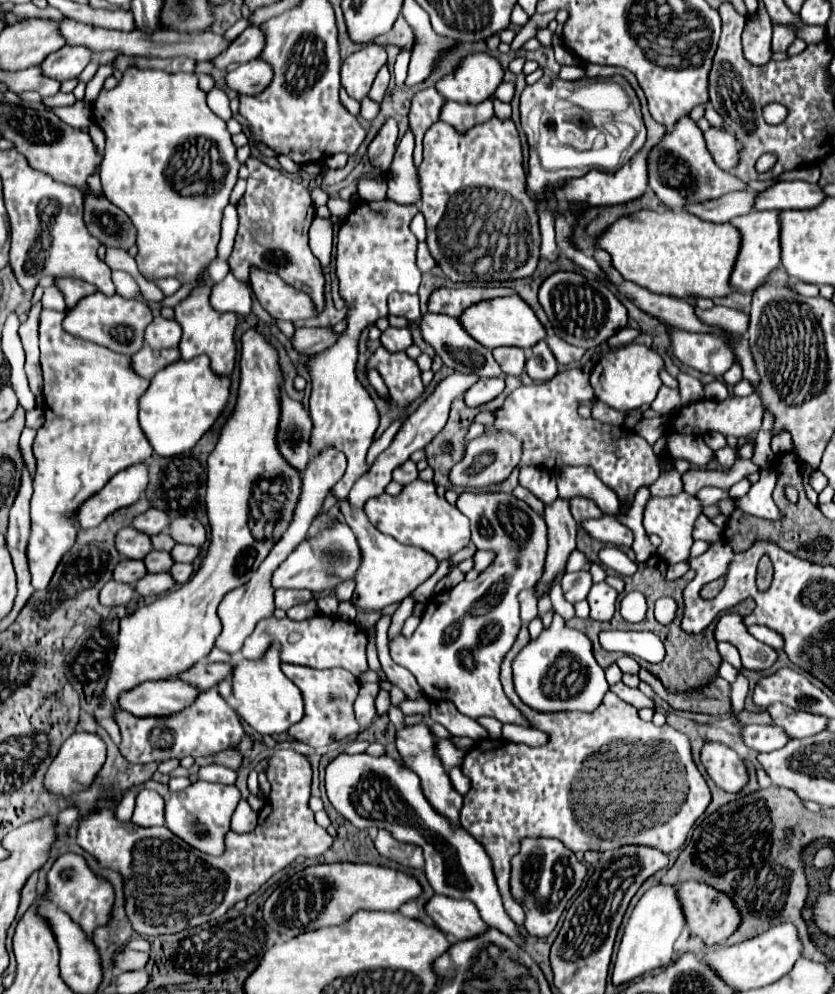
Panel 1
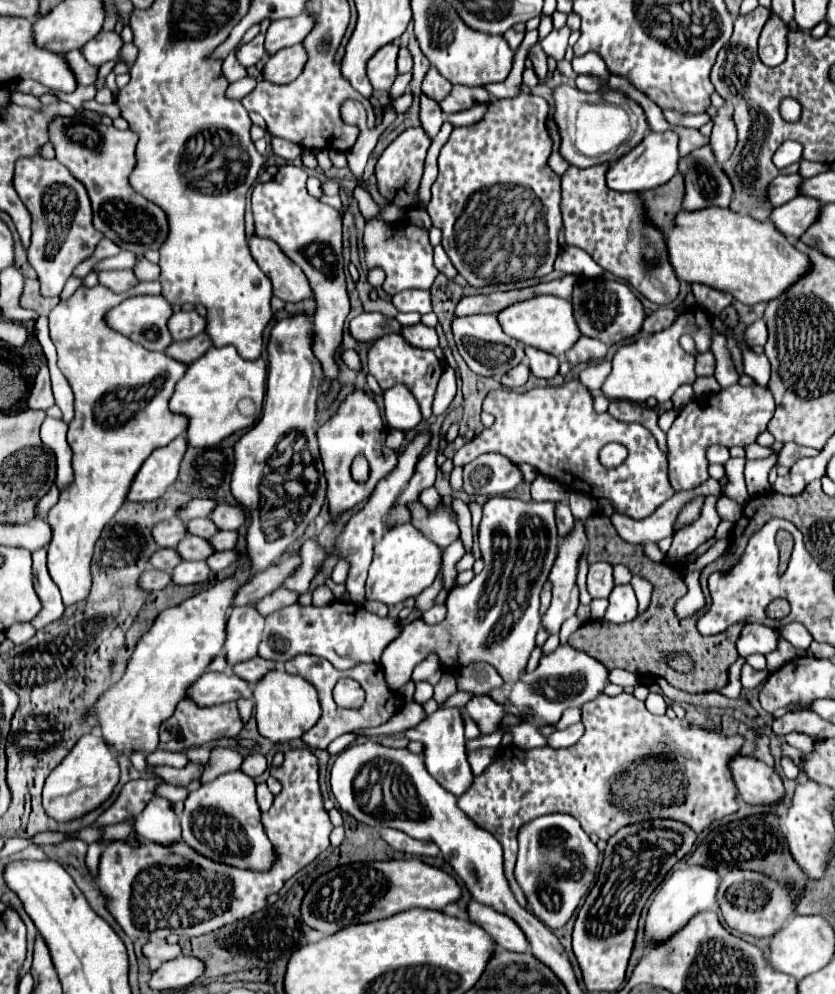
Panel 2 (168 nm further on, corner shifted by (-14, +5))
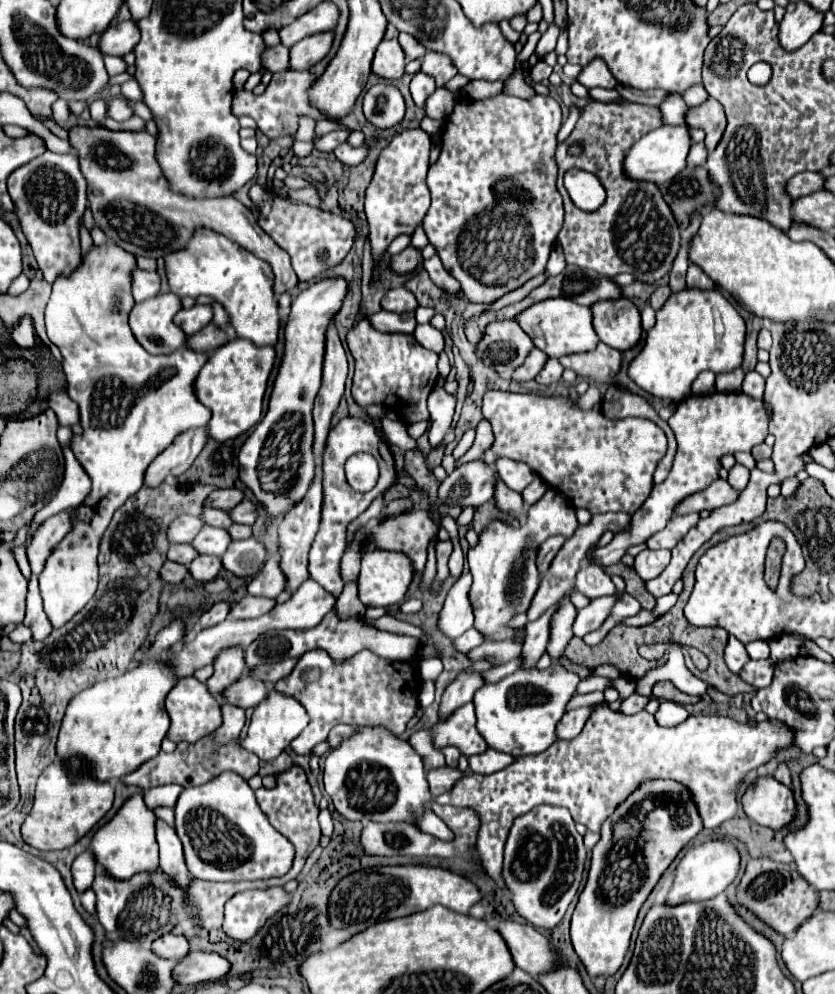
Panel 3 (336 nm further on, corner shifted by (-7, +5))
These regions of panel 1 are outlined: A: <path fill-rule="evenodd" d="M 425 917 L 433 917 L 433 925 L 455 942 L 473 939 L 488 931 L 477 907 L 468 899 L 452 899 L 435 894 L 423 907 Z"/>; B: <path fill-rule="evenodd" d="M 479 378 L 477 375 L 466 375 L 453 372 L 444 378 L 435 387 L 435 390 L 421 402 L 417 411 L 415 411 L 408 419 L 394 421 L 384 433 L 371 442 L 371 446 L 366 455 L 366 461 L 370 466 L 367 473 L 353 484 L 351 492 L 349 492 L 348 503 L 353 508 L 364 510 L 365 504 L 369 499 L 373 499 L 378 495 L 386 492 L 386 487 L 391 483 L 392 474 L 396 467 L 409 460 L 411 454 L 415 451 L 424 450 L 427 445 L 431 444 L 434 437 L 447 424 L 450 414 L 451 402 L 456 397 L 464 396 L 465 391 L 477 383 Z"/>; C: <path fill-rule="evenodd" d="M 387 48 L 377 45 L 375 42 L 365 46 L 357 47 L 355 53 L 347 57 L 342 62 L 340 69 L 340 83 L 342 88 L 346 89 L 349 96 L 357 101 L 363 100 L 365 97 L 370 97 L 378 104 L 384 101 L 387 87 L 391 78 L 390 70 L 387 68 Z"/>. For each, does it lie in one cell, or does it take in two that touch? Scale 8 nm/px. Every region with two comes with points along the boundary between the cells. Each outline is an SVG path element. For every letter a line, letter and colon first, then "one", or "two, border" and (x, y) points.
A: one
B: two, border (404, 420), (394, 434), (392, 441), (374, 459), (370, 466)
C: two, border (385, 65), (376, 73), (368, 90), (368, 96)

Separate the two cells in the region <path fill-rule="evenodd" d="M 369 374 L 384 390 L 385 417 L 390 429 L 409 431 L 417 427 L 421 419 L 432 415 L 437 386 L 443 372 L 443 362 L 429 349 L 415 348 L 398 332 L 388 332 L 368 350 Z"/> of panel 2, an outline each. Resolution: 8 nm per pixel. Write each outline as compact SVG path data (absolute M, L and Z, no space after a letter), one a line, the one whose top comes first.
M388 332L368 350L369 374L375 378L381 390L387 390L397 383L405 384L413 393L420 406L422 419L428 419L432 415L432 404L434 402L437 386L443 372L443 362L440 362L435 353L429 349L415 348L404 340L398 332Z
M397 383L384 391L385 417L390 429L409 431L421 422L417 399L405 384Z

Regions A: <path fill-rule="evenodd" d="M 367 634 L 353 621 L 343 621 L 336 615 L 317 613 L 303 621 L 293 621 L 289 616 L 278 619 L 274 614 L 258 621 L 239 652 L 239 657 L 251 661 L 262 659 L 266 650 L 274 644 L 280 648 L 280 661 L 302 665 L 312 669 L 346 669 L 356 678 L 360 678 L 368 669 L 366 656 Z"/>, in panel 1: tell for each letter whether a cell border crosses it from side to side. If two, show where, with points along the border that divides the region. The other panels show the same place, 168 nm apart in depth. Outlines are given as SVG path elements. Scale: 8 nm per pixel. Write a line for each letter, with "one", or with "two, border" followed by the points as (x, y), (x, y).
A: one

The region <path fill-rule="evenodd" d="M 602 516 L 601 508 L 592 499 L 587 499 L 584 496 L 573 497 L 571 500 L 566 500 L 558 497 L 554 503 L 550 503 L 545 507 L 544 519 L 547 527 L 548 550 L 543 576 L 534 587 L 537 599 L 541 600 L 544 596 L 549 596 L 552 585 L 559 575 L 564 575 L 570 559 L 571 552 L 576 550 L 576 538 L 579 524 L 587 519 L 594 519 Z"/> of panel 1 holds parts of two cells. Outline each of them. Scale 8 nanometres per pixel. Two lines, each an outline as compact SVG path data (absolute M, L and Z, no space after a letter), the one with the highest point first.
M584 496L573 497L570 500L570 510L573 519L577 524L587 519L594 519L602 516L601 508L592 499L587 499Z
M558 497L545 507L548 550L543 576L534 587L537 599L549 596L559 575L564 575L571 552L576 550L576 538L580 526L571 515L570 500Z

